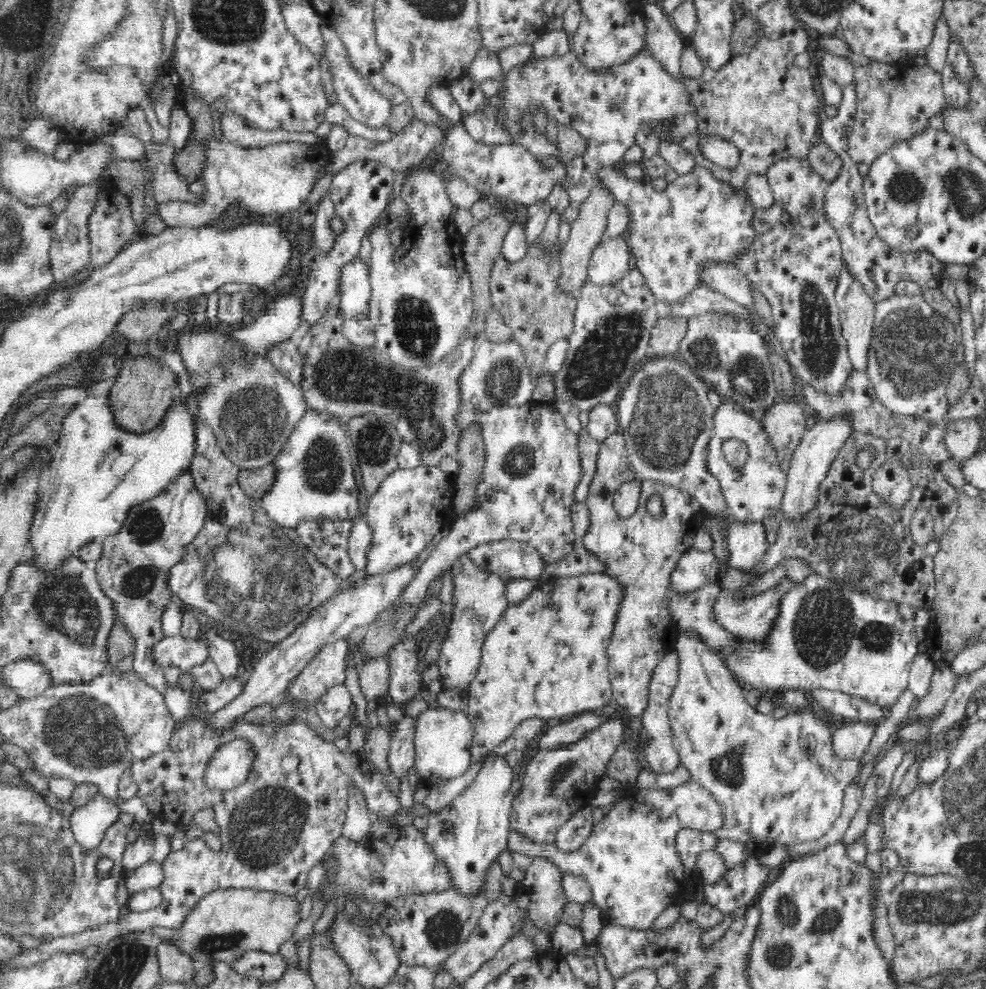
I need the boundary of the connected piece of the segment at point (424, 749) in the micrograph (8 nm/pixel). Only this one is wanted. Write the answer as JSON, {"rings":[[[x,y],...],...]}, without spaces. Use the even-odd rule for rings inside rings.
{"rings":[[[428,708],[412,718],[412,743],[414,743],[414,773],[419,779],[453,779],[464,774],[470,767],[473,730],[472,723],[463,712],[452,712],[448,708]]]}

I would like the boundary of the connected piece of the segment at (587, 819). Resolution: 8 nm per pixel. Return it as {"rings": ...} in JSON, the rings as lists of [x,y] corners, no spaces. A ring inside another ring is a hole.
{"rings":[[[586,807],[562,826],[555,843],[566,853],[577,851],[588,840],[592,829],[592,807]]]}

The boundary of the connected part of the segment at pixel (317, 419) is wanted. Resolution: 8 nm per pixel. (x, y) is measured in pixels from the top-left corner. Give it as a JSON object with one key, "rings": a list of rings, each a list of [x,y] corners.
{"rings":[[[307,407],[278,457],[274,458],[275,482],[261,499],[262,507],[274,522],[297,528],[299,522],[321,517],[352,523],[360,516],[360,492],[356,486],[346,433],[341,419],[326,411]]]}

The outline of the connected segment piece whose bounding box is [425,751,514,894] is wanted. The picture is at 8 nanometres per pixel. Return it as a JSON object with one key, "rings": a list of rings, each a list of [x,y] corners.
{"rings":[[[497,751],[488,753],[480,762],[472,784],[450,805],[428,815],[426,840],[449,866],[453,887],[463,894],[473,894],[478,886],[482,886],[485,869],[506,849],[510,804],[513,801],[510,786],[514,780],[514,770],[505,755]]]}

